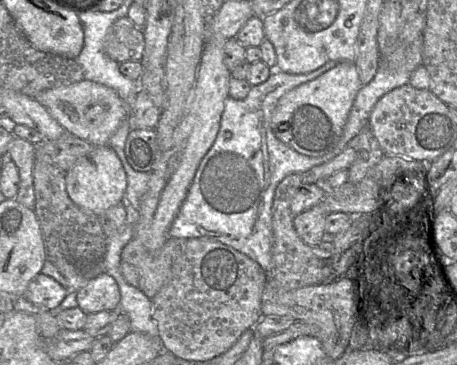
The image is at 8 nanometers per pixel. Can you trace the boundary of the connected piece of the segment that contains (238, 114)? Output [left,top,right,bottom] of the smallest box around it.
[170,36,423,273]

